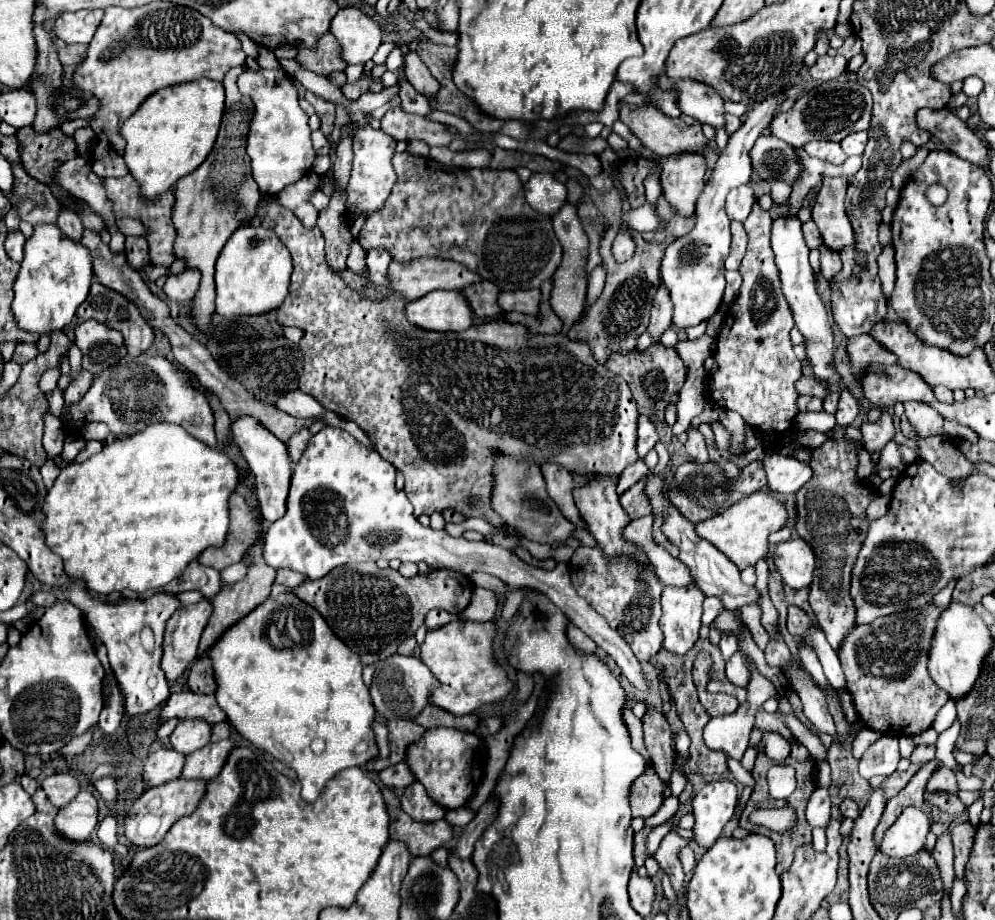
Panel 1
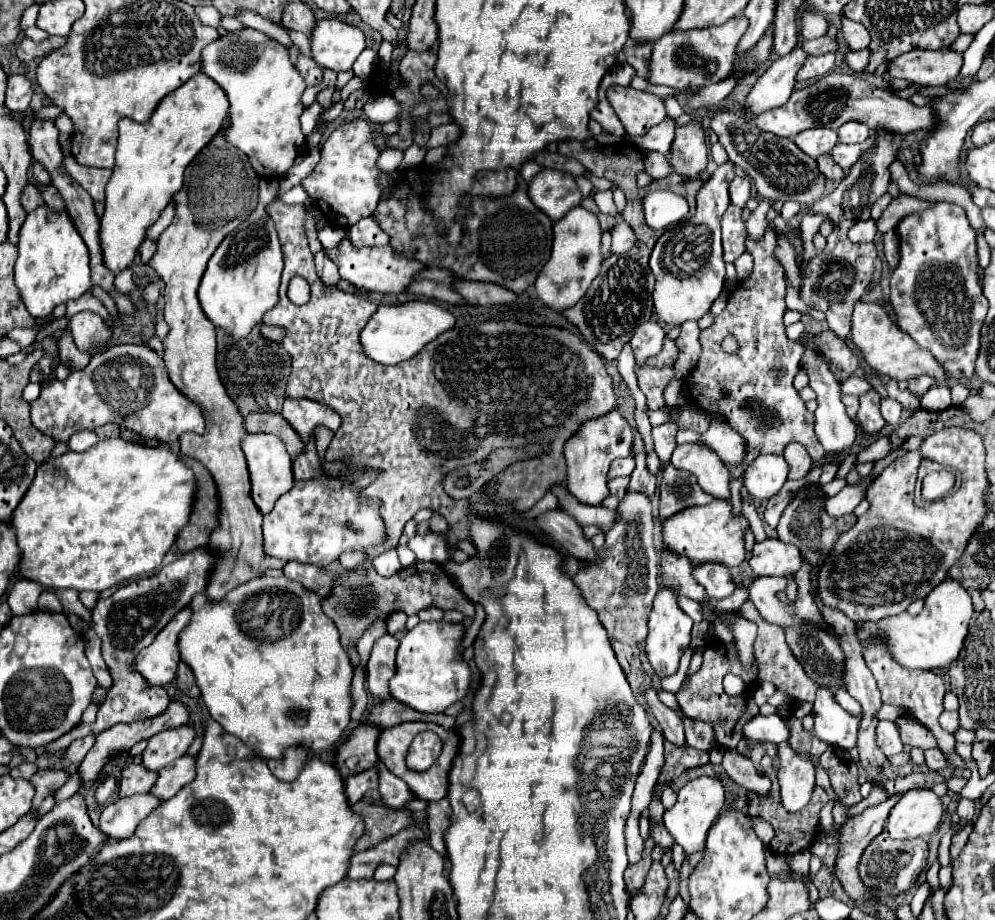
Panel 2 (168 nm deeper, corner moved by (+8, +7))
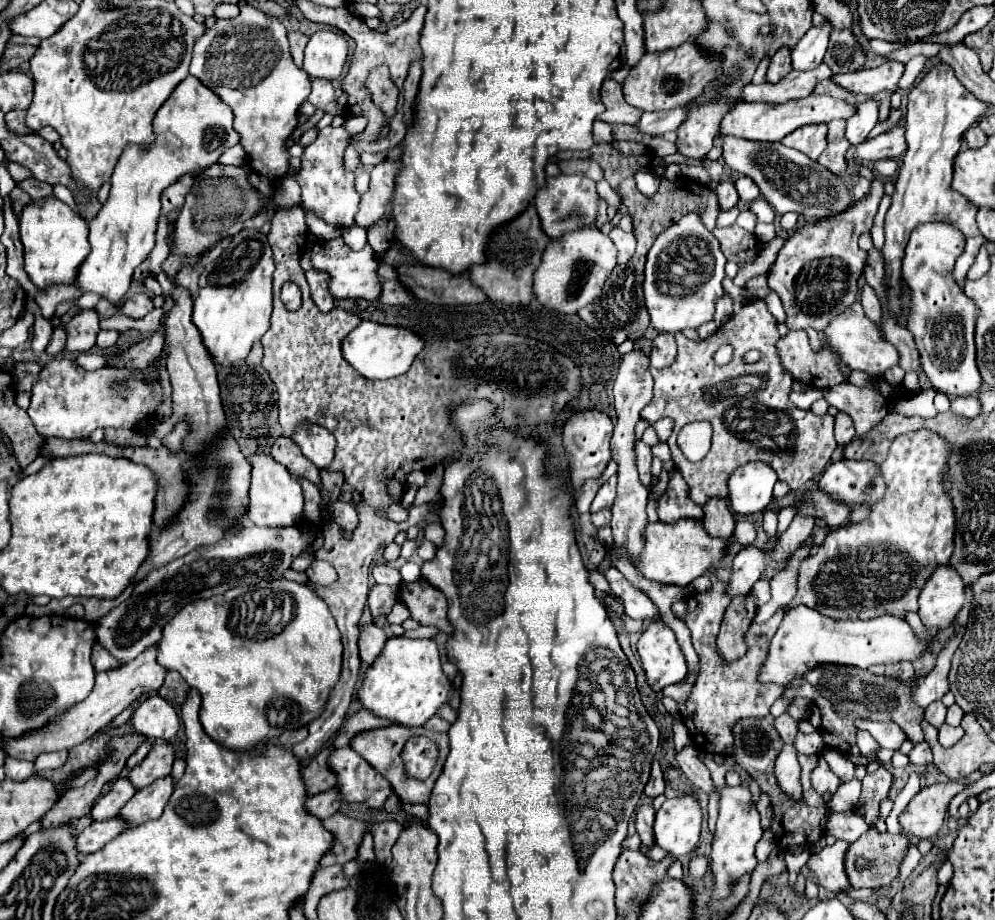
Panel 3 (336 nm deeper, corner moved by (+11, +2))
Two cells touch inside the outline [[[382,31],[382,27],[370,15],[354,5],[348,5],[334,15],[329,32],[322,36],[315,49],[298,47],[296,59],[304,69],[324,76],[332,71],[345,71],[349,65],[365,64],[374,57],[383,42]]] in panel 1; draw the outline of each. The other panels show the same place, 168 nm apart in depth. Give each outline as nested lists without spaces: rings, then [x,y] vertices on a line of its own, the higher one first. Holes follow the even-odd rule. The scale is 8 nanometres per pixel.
[[[354,5],[340,8],[334,15],[329,32],[342,47],[342,58],[349,65],[370,61],[380,44],[383,32],[377,21]]]
[[[332,32],[322,36],[315,49],[299,46],[296,59],[304,69],[324,76],[330,75],[332,71],[345,71],[349,67],[342,58],[342,47]]]

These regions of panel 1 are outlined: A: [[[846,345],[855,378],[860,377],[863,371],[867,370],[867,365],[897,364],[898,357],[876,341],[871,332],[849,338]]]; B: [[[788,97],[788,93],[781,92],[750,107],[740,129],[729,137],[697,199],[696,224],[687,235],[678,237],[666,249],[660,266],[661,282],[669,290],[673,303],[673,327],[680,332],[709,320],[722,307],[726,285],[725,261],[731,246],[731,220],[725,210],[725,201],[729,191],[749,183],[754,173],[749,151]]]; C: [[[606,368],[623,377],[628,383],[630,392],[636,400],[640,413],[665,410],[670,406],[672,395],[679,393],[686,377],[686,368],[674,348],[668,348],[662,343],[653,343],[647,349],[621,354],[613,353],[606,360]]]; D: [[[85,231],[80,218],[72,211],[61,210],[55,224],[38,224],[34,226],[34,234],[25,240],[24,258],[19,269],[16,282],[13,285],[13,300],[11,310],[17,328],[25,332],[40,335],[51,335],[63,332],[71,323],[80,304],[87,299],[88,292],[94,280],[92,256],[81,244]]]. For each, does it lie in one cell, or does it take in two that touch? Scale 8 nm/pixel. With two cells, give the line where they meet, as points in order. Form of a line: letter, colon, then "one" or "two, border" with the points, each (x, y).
A: one
B: one
C: one
D: two, border (54, 224), (65, 236), (79, 244)

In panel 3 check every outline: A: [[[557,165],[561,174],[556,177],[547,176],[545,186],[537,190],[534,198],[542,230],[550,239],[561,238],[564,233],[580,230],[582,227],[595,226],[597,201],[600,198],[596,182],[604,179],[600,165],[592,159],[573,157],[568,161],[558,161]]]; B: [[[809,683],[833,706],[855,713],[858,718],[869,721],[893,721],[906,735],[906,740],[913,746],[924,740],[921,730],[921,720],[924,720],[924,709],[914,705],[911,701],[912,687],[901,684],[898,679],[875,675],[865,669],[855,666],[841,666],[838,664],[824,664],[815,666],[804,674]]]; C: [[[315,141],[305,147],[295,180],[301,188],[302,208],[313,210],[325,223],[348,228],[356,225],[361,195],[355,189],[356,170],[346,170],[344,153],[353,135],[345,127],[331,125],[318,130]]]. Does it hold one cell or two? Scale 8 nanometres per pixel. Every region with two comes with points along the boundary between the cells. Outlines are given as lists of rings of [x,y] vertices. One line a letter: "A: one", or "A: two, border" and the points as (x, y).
A: two, border (561, 173), (584, 174), (596, 181)
B: one
C: one

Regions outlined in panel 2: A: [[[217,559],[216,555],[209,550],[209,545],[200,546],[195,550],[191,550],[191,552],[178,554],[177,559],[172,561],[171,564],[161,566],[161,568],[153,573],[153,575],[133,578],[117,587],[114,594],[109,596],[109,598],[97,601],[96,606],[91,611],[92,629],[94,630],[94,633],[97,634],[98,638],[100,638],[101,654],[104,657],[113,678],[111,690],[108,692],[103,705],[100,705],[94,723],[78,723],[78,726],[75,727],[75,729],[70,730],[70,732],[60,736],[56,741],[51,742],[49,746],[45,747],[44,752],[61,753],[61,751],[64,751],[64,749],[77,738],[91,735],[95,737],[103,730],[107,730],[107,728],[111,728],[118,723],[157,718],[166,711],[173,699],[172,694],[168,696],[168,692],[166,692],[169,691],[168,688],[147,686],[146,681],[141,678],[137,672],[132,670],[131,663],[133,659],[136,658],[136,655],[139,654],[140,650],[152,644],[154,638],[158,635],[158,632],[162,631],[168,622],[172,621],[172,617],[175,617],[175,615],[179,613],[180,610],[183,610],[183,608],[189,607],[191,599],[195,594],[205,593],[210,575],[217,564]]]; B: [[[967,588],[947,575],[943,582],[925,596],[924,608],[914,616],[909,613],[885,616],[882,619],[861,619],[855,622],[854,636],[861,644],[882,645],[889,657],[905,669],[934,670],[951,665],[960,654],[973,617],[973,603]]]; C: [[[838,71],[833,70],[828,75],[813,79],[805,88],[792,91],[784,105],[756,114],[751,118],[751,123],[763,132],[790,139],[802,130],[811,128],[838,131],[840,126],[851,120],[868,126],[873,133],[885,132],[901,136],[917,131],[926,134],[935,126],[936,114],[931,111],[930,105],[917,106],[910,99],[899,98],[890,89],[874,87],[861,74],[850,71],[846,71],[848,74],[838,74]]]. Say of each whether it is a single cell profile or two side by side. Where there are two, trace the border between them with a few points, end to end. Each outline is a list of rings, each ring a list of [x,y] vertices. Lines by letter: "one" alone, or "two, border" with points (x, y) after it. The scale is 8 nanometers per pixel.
A: one
B: one
C: one

